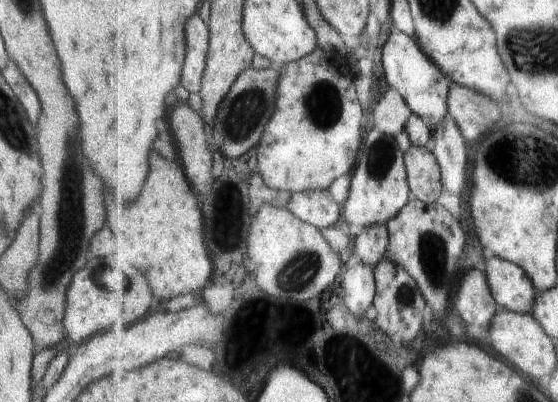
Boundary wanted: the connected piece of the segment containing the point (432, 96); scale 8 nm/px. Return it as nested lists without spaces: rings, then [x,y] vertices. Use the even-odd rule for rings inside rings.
[[[393,27],[384,46],[382,64],[383,73],[391,88],[399,89],[415,114],[435,124],[446,120],[450,114],[449,97],[455,80],[423,50],[416,38]]]

